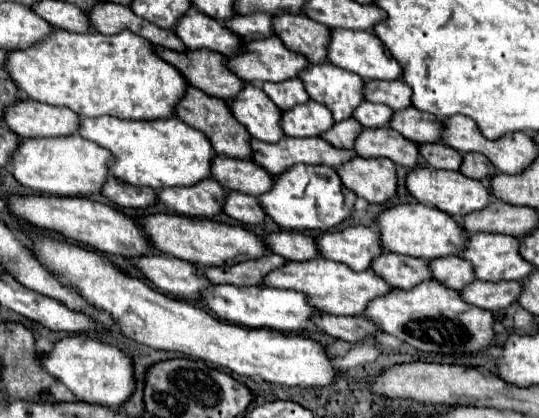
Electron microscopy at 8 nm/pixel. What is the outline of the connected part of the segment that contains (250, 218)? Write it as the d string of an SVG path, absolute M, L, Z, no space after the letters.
M237 190L225 192L223 212L227 216L231 216L233 220L239 220L239 222L245 222L245 224L257 224L265 218L263 208L259 208L257 198L243 194L243 192L237 192Z

